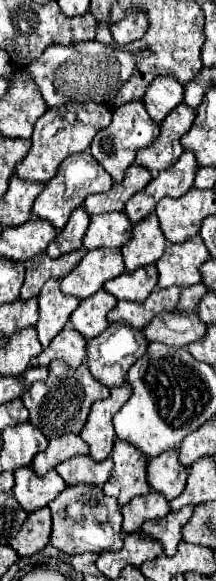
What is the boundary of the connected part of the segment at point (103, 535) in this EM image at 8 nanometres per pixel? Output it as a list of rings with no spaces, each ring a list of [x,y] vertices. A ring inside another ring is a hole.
[[[74,485],[74,487],[66,487],[54,501],[48,503],[50,511],[52,511],[52,535],[50,535],[50,543],[60,549],[62,553],[70,553],[70,555],[80,555],[80,553],[106,553],[112,551],[114,547],[120,547],[120,531],[122,531],[122,515],[120,511],[116,511],[110,501],[114,499],[106,499],[106,495],[102,493],[100,487],[92,487],[92,485]]]

